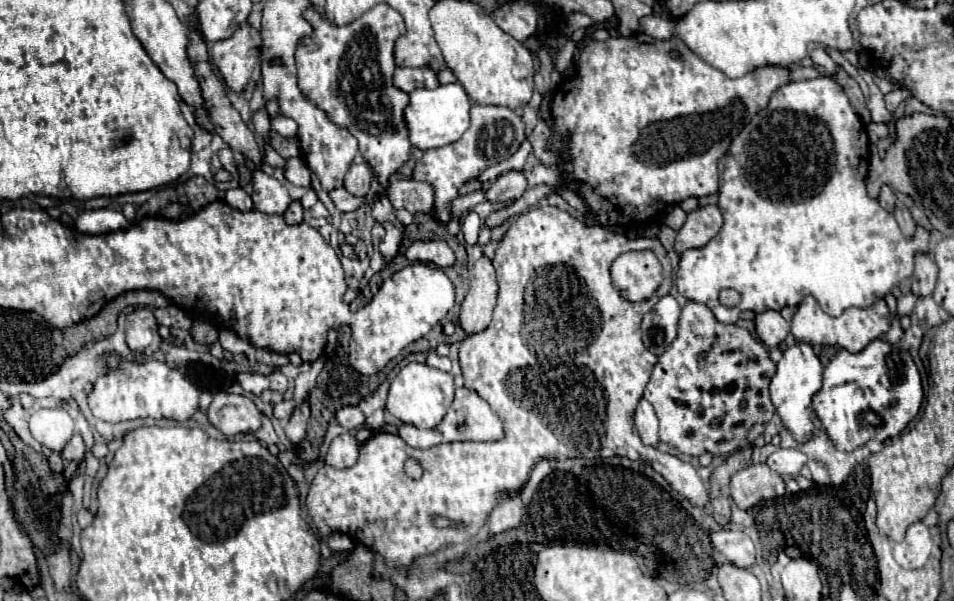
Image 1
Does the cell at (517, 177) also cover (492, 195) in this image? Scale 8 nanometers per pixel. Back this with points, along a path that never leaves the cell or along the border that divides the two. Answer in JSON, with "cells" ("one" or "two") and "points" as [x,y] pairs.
{"cells":"one","points":[[503,181]]}

